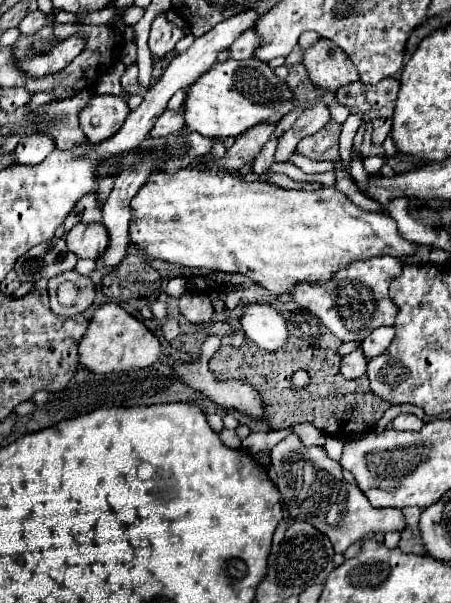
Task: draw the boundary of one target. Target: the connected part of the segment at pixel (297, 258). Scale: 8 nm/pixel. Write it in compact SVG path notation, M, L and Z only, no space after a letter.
M186 168L176 174L154 172L132 198L130 242L152 260L164 260L188 268L242 272L262 284L274 296L290 292L296 282L326 282L334 270L358 258L374 254L402 256L414 250L414 244L398 234L396 220L382 212L368 212L354 206L340 190L320 188L316 192L286 190L264 180L244 182L228 172Z

